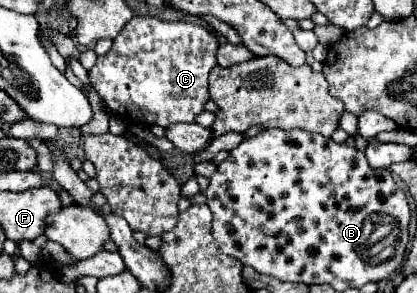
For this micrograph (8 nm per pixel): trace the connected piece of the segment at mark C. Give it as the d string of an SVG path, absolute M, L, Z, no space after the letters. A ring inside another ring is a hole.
M132 17L118 39L114 39L112 49L98 57L96 65L88 71L88 79L108 111L128 125L160 125L168 129L174 123L194 123L210 101L208 75L218 65L218 47L220 43L216 35L202 25L186 21L162 21L156 17Z

